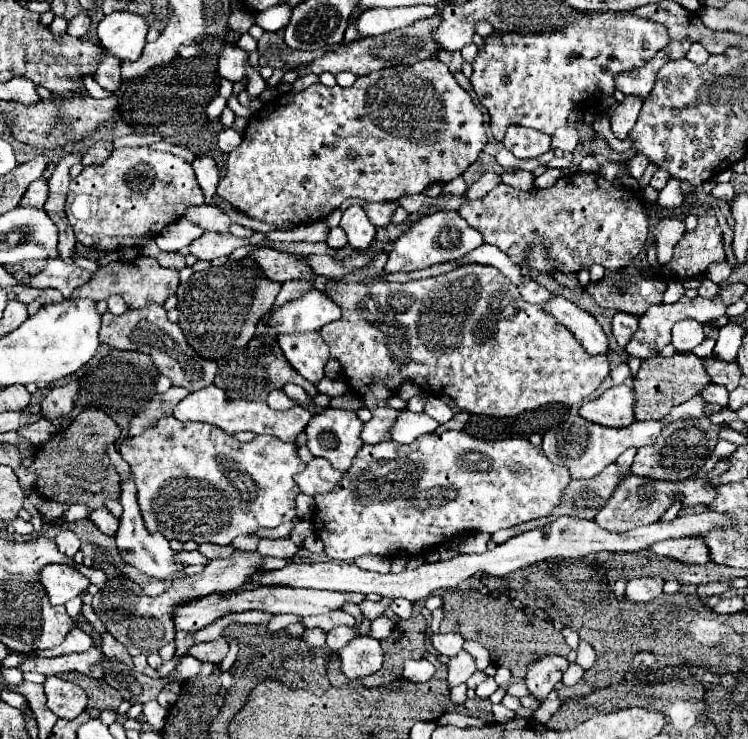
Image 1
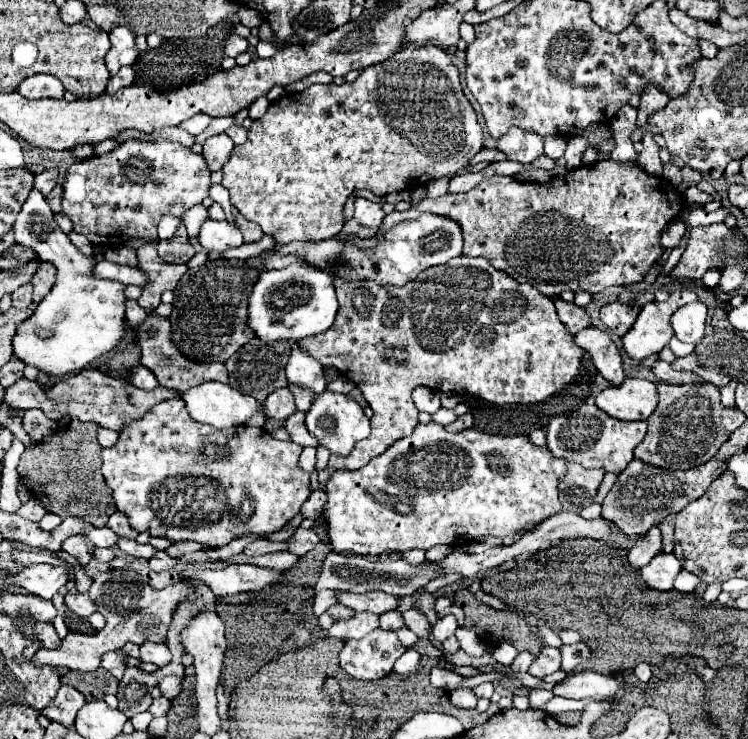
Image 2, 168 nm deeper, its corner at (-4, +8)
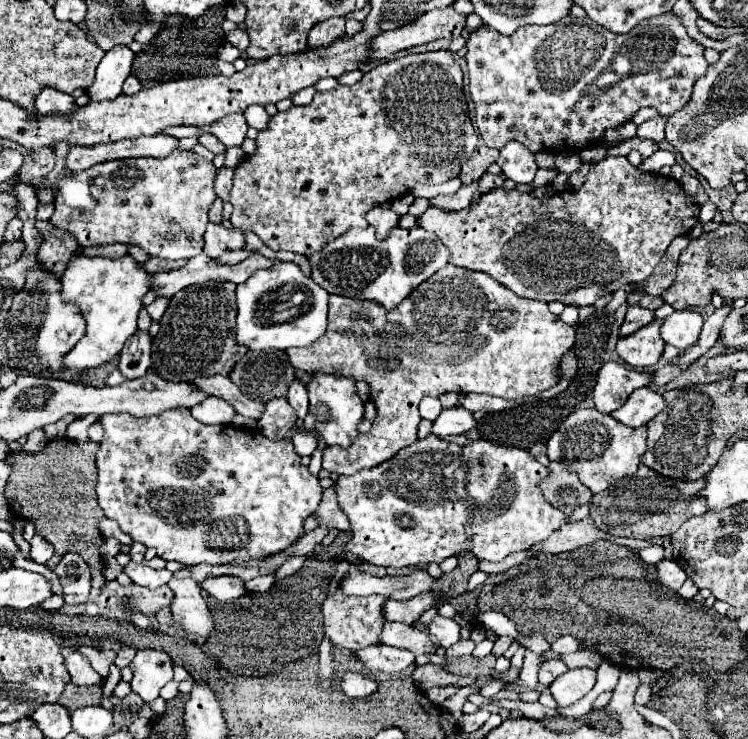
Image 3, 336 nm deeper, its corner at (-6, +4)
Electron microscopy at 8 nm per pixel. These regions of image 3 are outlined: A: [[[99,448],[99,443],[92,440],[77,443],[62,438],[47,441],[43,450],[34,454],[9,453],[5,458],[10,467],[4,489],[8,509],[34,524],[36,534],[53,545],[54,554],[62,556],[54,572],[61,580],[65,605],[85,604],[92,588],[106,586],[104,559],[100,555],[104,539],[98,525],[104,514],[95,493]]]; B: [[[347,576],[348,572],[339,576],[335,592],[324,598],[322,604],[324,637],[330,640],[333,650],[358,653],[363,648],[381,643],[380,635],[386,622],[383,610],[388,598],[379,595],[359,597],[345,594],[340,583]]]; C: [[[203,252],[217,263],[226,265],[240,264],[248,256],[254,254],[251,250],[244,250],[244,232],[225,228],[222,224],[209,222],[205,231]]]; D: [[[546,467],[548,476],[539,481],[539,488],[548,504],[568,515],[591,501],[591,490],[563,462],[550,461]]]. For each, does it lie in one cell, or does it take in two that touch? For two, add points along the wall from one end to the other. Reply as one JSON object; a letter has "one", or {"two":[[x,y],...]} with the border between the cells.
{"A":{"two":[[62,556],[67,552],[75,552],[82,559],[90,570],[92,587]]},"B":"one","C":{"two":[[243,249],[227,250],[216,259]]},"D":"one"}

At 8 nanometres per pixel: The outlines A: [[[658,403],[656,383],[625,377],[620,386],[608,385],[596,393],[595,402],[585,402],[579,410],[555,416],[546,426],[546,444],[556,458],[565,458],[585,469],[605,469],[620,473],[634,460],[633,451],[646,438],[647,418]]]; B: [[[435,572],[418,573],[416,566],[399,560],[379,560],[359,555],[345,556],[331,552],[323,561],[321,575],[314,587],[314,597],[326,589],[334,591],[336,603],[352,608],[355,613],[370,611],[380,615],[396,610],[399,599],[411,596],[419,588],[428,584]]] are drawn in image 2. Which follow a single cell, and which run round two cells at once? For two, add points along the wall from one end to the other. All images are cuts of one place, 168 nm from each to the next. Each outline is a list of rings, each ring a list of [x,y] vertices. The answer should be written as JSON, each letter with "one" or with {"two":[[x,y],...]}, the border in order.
{"A":{"two":[[595,401],[601,409],[618,419],[644,419],[646,421]]},"B":{"two":[[333,590],[344,589],[362,592],[380,589],[399,598]]}}

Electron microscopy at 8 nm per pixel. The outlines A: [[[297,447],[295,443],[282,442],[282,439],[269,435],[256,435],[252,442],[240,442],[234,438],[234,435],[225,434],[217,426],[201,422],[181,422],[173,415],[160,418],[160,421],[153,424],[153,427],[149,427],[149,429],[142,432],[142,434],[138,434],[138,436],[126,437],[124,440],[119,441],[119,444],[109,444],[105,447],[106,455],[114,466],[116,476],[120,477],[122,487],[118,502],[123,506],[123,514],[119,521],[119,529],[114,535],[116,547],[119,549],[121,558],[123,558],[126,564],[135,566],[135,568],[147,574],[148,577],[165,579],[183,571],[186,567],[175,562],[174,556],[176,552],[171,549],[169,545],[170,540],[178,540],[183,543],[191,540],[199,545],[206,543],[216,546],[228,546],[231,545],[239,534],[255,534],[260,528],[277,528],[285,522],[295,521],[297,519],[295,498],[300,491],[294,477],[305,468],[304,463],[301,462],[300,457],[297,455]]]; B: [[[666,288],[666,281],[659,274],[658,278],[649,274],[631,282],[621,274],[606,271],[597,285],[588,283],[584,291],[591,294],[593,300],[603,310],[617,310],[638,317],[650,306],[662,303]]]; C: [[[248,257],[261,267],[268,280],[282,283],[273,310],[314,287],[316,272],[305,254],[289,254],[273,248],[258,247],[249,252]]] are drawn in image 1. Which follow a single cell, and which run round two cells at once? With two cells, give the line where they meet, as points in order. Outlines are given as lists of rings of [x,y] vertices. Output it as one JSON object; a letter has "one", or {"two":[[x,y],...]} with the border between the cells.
{"A":{"two":[[117,444],[118,453],[129,468],[144,527],[169,540]]},"B":"one","C":{"two":[[312,282],[310,280],[291,279],[282,283]]}}

